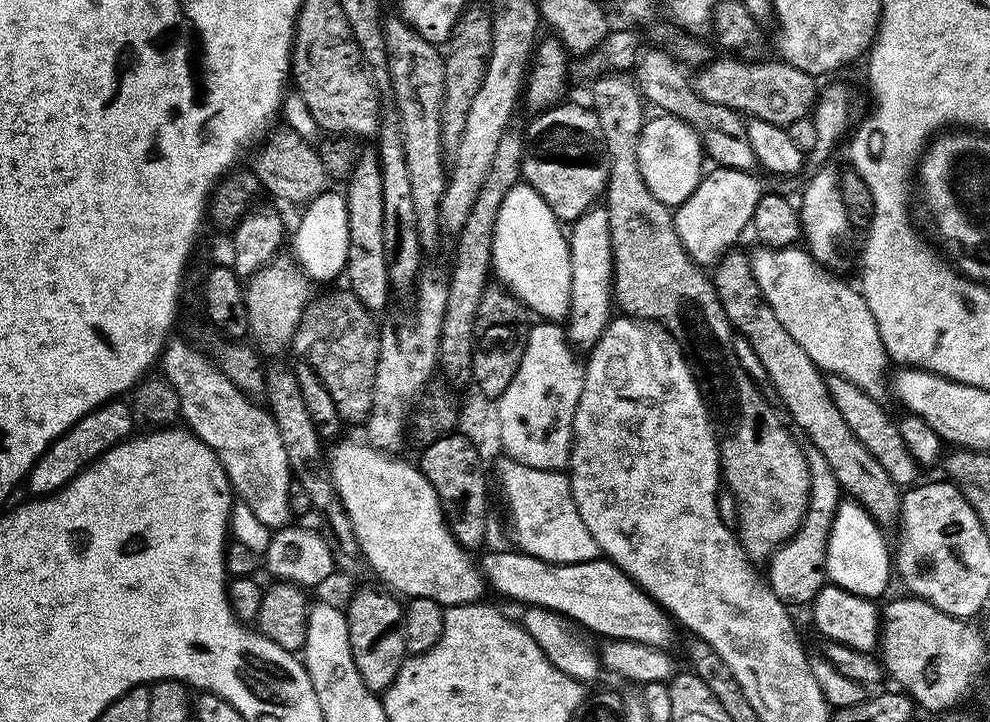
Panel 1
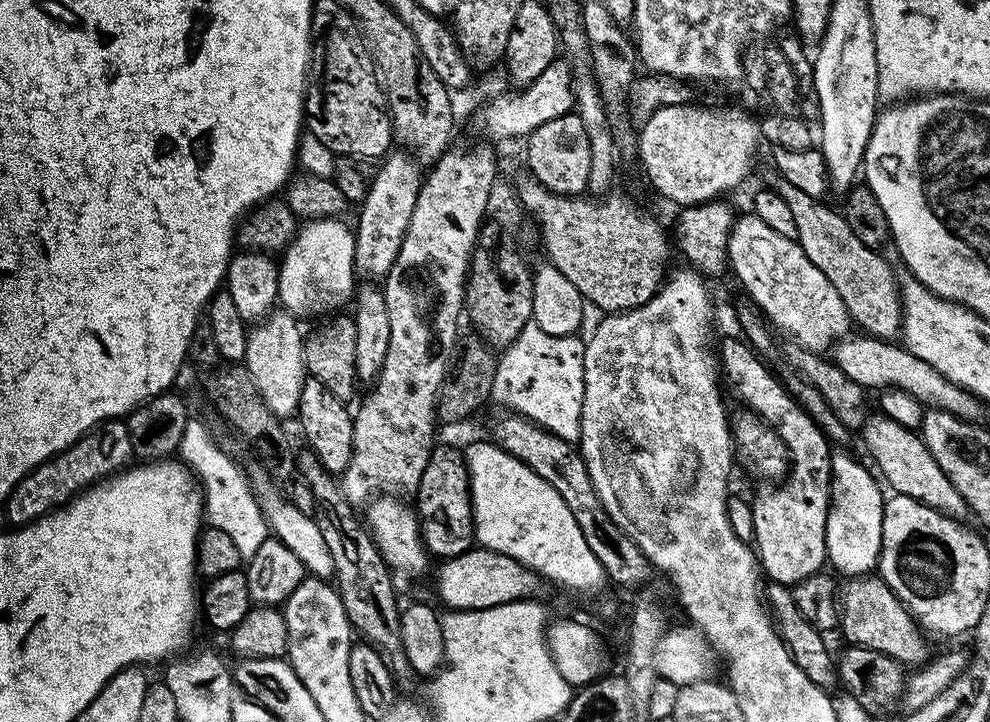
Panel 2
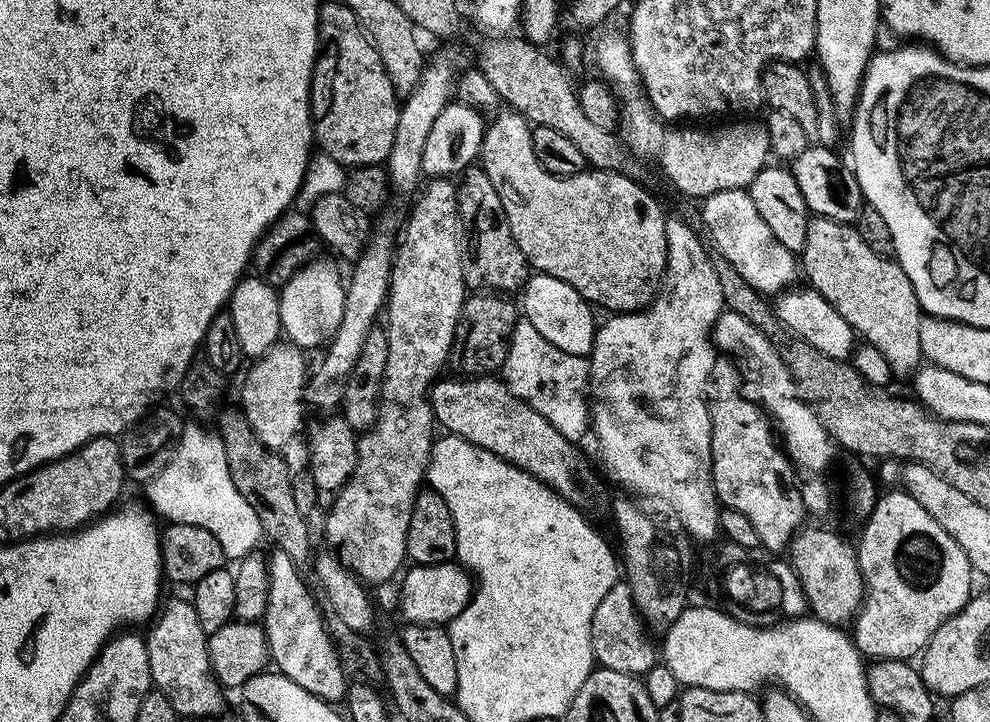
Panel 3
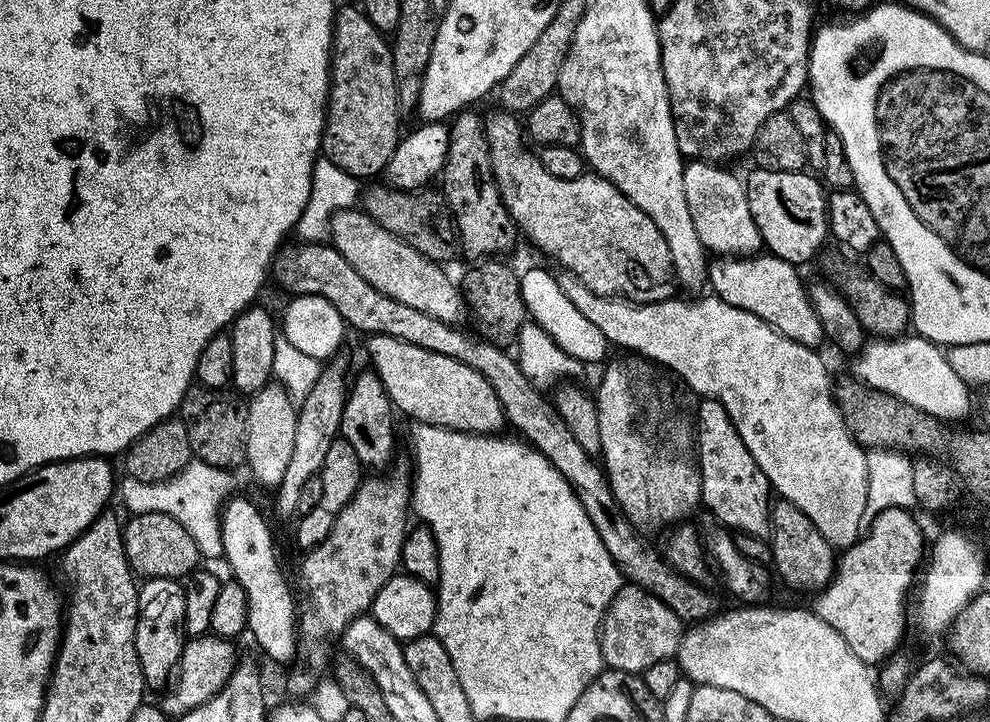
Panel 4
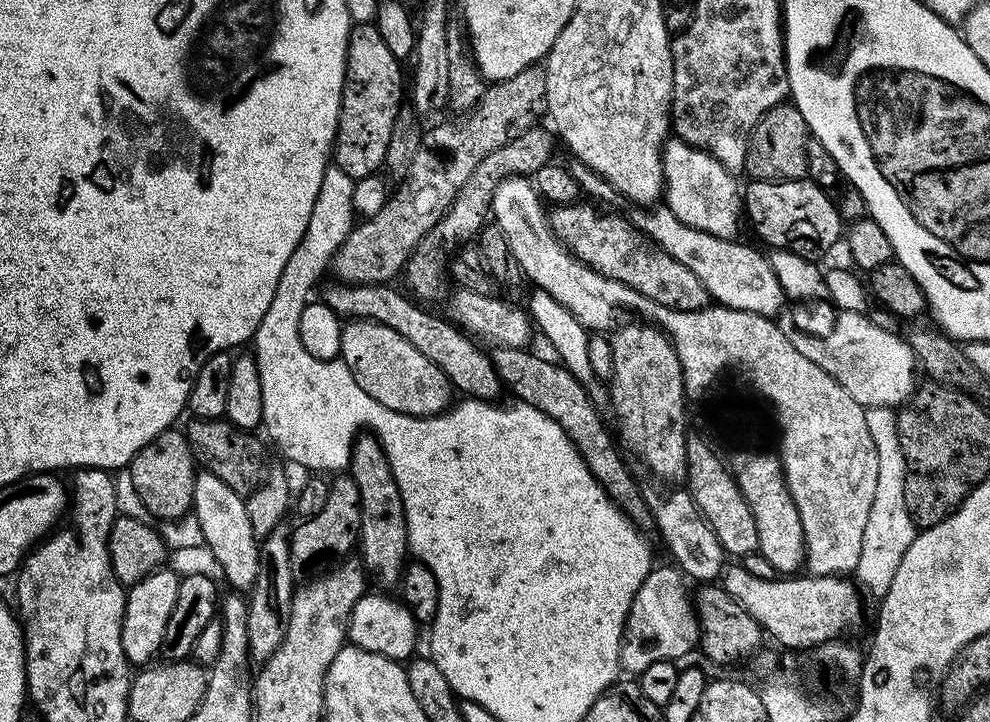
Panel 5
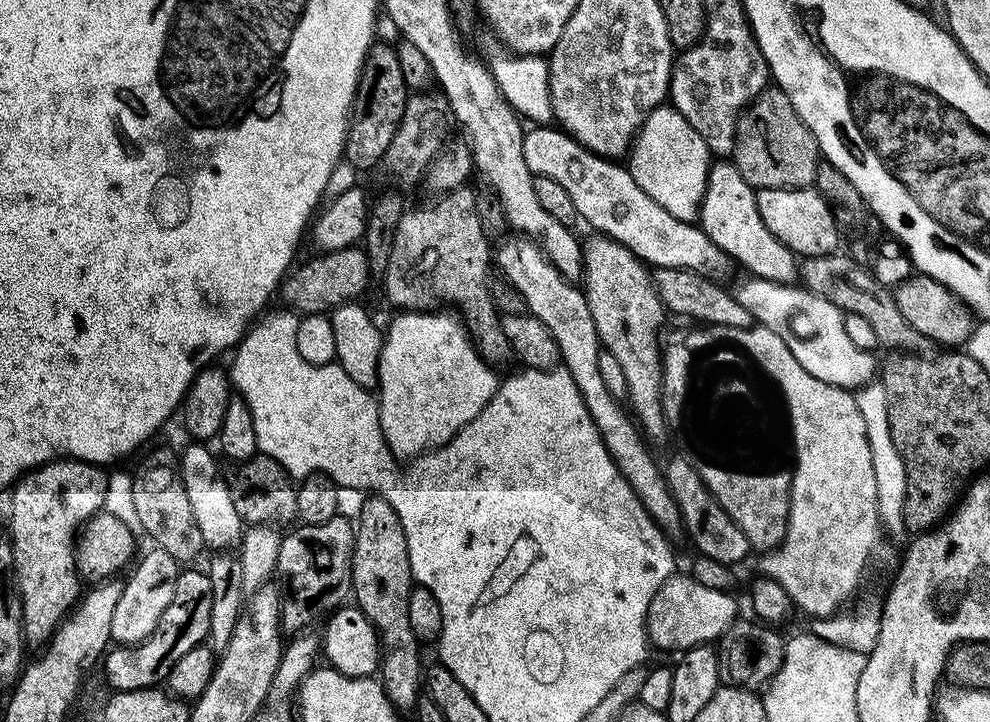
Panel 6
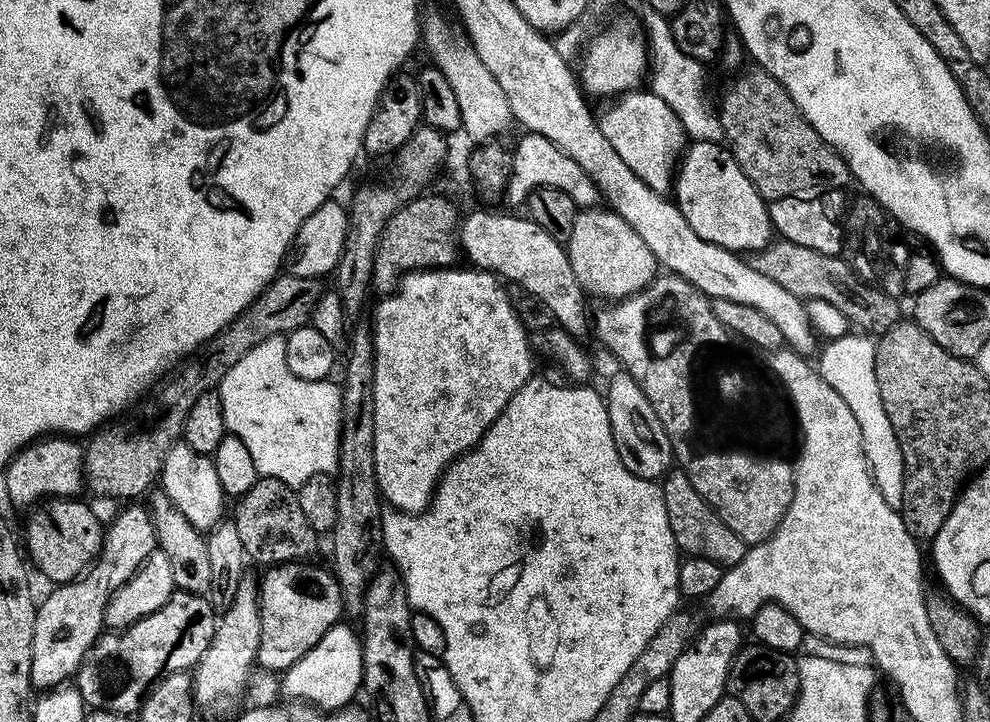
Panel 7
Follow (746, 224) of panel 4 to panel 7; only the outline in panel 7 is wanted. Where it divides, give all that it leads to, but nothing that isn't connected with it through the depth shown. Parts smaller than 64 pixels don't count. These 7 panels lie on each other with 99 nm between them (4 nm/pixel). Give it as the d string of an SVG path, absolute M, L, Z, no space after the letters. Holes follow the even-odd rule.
M633 90L609 104L612 105L598 116L602 134L642 182L658 193L667 193L686 148L684 125L674 110L670 110L670 106L651 90Z

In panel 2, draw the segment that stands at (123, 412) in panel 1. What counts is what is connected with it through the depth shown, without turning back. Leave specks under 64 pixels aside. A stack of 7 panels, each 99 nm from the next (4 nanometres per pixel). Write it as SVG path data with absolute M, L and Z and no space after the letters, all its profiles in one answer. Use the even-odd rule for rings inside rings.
M123 419L104 421L86 433L81 440L75 440L65 452L59 452L51 460L38 465L33 472L26 473L16 483L14 490L2 504L8 515L9 525L34 523L47 512L61 508L90 485L129 467L133 460L132 439L127 423Z

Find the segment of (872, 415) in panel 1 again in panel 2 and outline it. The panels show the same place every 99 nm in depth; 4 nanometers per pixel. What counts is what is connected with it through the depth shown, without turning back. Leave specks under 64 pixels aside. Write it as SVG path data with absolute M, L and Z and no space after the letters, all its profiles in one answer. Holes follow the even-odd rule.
M883 414L875 415L863 417L858 435L864 439L864 448L868 451L869 456L867 459L874 465L883 483L887 487L889 484L895 495L909 496L953 518L967 517L969 510L966 502L954 488L953 483L946 478L941 467L934 462L933 455L923 444L921 433L906 426L898 426L898 422L894 422Z

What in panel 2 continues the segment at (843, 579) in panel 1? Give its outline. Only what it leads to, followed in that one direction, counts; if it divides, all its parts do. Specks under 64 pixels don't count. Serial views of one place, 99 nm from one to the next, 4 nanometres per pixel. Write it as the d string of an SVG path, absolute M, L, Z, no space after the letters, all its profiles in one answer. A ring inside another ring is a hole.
M833 451L832 497L826 518L827 563L845 572L843 575L848 578L869 575L877 567L882 546L882 514L886 496L880 493L882 484L873 469L864 464L859 464L848 452Z

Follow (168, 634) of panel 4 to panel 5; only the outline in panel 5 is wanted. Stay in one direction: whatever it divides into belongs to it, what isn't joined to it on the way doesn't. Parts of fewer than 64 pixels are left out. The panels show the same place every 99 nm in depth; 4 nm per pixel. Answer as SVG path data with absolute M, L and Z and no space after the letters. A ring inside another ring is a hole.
M164 566L155 572L149 572L127 589L128 601L122 618L122 650L129 664L148 666L157 659L155 656L158 656L164 646L166 626L170 622L174 602L178 602L179 585L180 576Z

